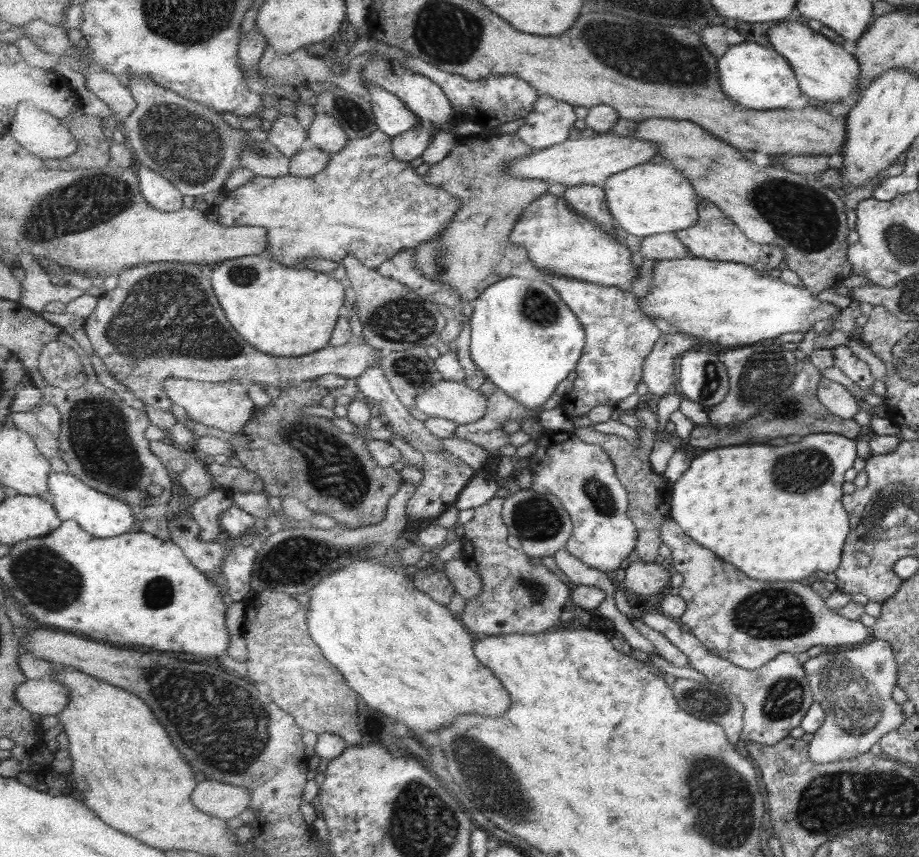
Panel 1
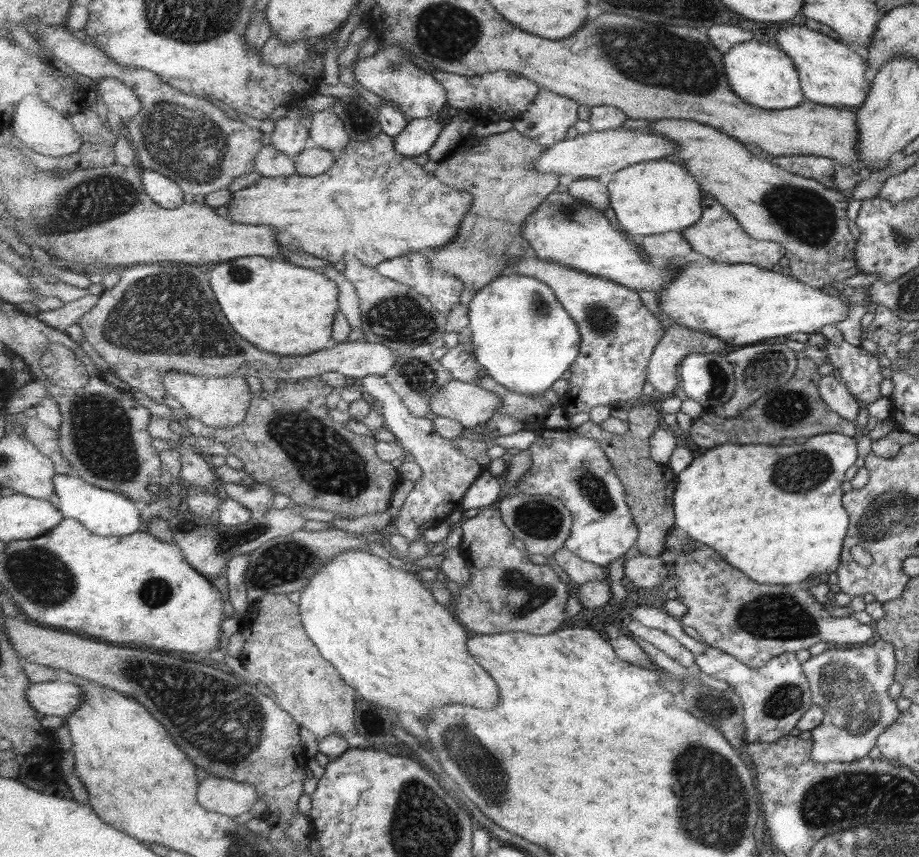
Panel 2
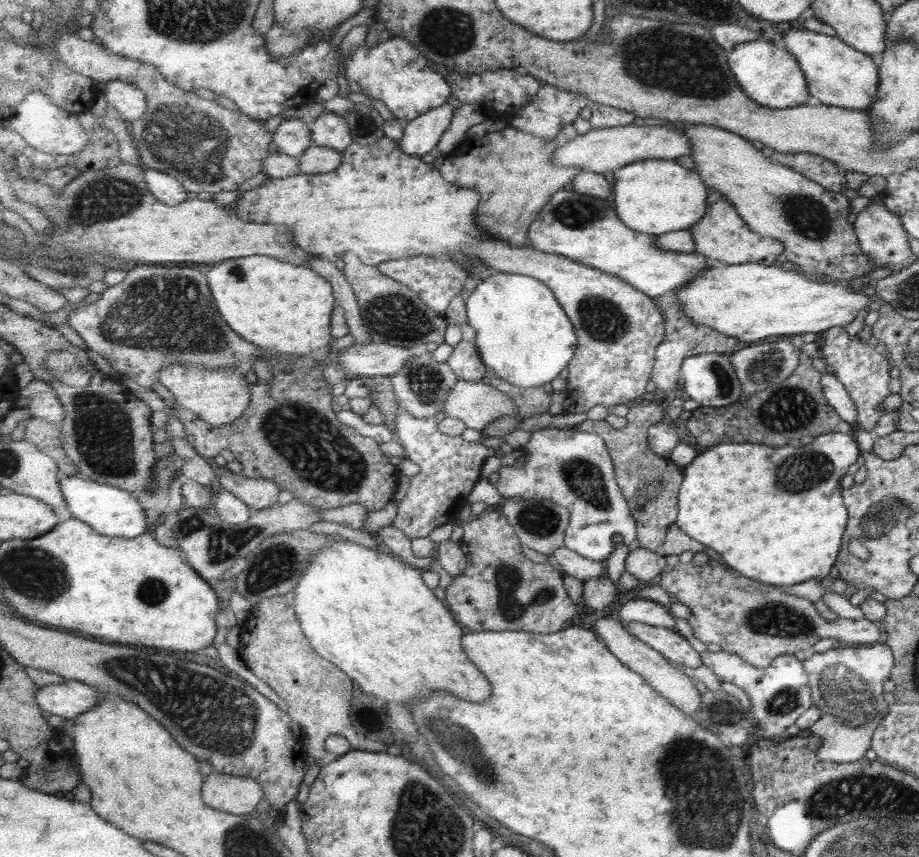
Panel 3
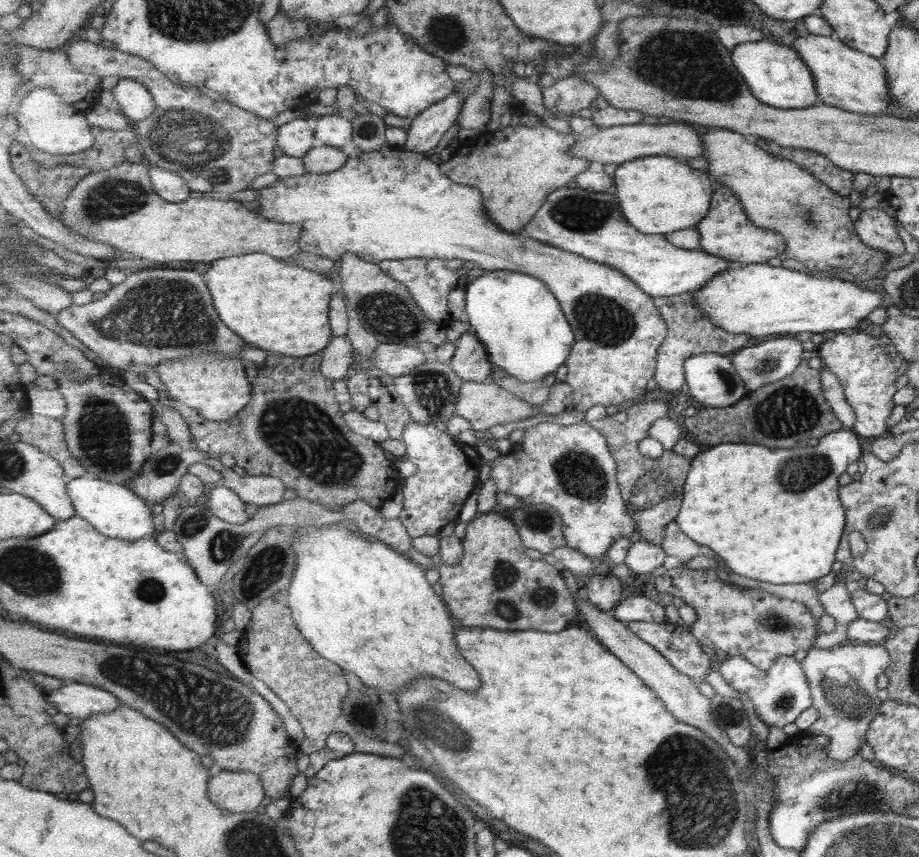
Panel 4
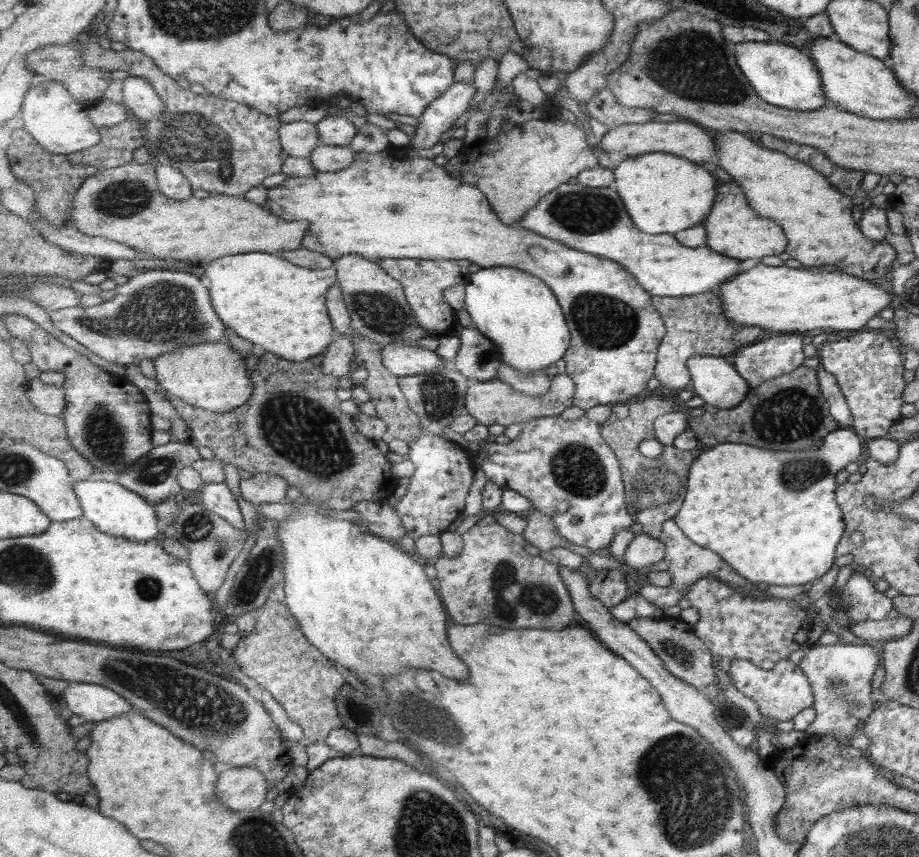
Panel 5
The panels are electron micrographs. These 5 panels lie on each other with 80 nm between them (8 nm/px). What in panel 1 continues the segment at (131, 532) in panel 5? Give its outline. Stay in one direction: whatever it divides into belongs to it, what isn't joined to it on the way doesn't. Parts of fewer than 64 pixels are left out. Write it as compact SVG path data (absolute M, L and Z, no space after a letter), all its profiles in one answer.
M53 471L48 478L49 493L53 505L60 514L61 520L76 520L83 530L99 538L111 538L137 530L139 522L135 519L135 510L121 498L115 498L104 491L93 490L73 474Z

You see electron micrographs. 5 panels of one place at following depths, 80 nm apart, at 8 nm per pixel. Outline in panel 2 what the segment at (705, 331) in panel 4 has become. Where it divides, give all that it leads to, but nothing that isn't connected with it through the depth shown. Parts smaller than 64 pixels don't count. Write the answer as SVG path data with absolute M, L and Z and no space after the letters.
M673 321L668 322L664 337L656 347L648 366L648 380L658 392L674 394L676 391L675 388L679 386L679 376L677 374L680 373L681 362L689 354L707 354L707 352L723 353L719 352L719 350L725 350L727 342L721 340L718 336L713 336L711 333L697 332Z

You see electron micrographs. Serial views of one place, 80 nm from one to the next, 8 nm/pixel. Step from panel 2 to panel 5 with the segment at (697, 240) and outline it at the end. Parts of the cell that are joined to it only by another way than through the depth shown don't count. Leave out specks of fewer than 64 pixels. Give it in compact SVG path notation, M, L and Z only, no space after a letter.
M722 180L715 204L717 206L713 206L713 214L709 214L709 218L703 223L707 229L706 246L713 248L713 251L740 262L746 259L762 259L763 256L778 256L787 250L781 227L773 224L772 219L757 215L735 181Z

